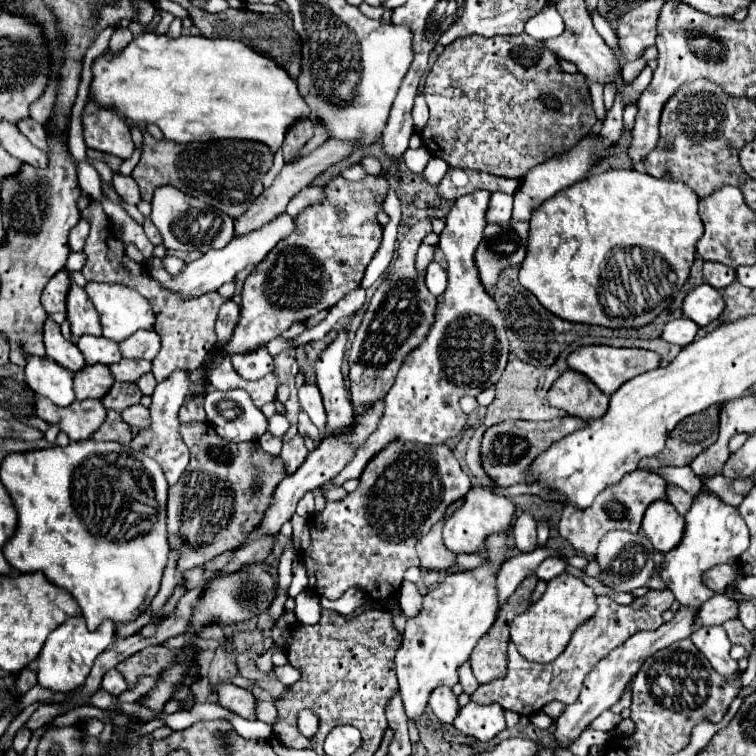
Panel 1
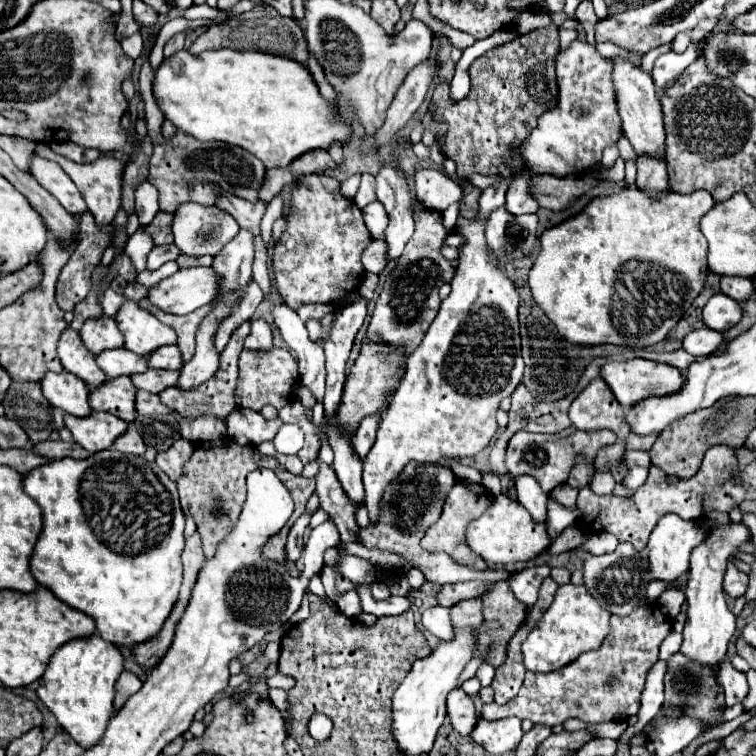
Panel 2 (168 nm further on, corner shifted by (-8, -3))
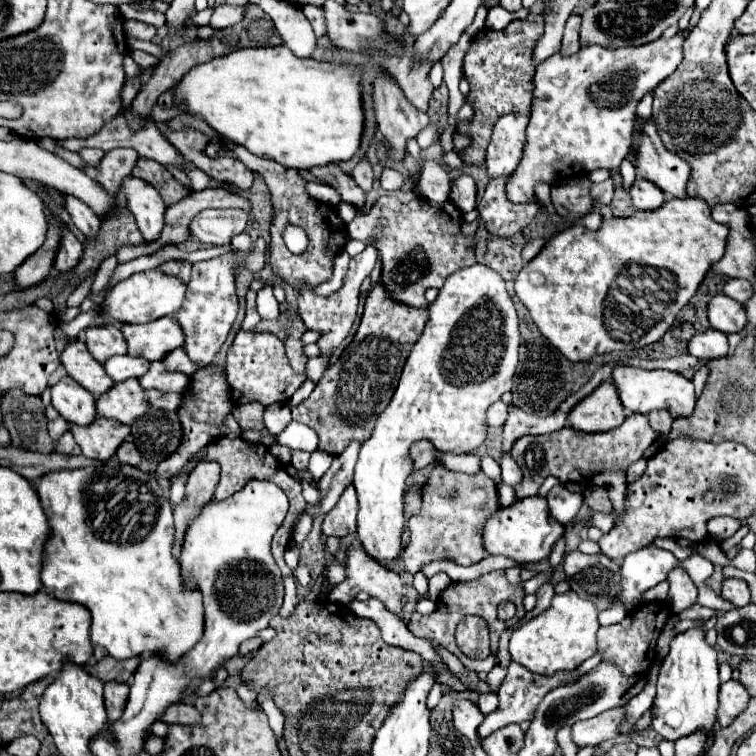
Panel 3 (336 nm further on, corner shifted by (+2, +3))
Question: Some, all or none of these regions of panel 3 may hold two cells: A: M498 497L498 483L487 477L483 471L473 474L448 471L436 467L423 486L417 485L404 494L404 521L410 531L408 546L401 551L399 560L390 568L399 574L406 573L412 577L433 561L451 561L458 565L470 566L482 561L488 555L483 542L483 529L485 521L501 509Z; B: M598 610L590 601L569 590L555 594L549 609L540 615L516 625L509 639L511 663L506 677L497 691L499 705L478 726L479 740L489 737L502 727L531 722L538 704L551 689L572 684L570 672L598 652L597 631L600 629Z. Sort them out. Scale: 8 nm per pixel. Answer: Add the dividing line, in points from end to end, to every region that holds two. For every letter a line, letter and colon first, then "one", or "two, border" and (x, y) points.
A: two, border (422, 486), (419, 511), (406, 523)
B: two, border (511, 662), (518, 662), (540, 675), (549, 676), (558, 671), (567, 671), (569, 673)

